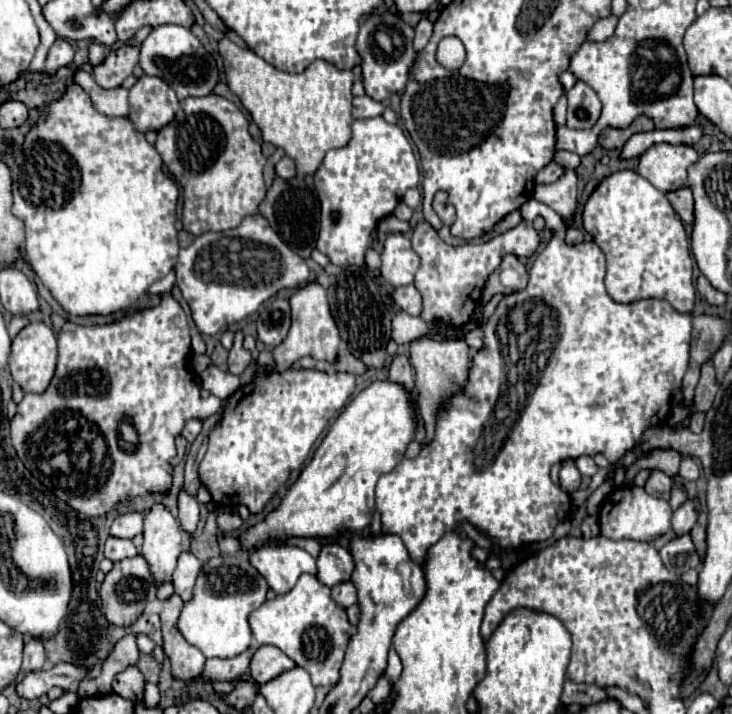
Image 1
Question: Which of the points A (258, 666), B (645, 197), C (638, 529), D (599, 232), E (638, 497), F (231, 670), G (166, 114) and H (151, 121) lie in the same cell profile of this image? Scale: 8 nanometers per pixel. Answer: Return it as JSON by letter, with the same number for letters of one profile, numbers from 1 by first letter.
{"A":1,"B":2,"C":3,"D":2,"E":3,"F":4,"G":5,"H":5}

